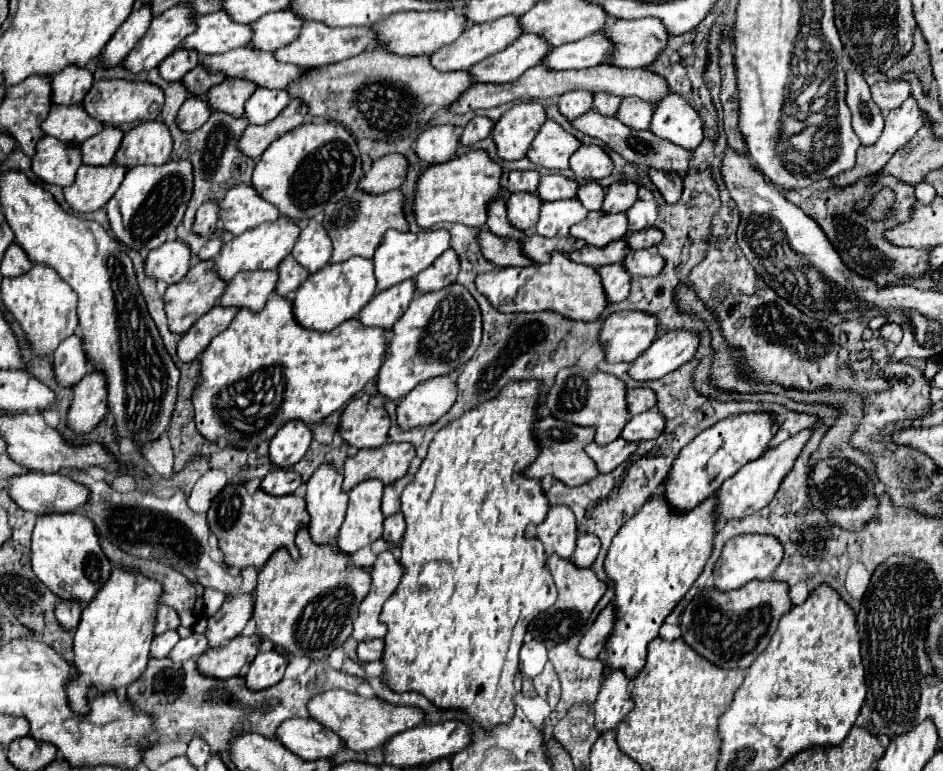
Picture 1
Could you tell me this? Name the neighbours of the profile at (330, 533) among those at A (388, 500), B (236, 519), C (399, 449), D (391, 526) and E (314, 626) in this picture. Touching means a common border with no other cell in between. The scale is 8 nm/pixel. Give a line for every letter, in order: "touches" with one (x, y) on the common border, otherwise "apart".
A: apart
B: touches (307, 511)
C: touches (342, 482)
D: apart
E: touches (316, 542)

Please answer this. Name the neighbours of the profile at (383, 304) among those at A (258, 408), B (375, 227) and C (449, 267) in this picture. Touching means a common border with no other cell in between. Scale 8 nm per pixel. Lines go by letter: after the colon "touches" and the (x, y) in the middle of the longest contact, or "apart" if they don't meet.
A: touches (369, 325)
B: apart
C: touches (414, 287)

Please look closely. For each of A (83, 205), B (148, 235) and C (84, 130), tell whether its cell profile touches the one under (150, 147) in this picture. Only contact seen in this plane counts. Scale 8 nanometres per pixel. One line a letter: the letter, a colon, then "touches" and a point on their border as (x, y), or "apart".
A: touches (119, 166)
B: touches (149, 164)
C: apart

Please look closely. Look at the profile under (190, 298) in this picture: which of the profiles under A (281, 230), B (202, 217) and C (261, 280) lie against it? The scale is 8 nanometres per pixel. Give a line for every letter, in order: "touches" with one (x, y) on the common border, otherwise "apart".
A: touches (217, 274)
B: apart
C: touches (222, 292)

